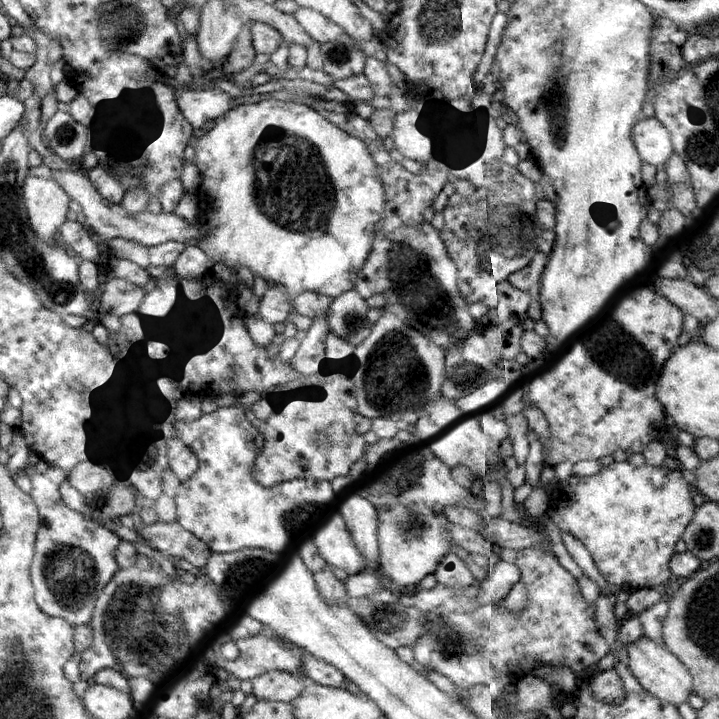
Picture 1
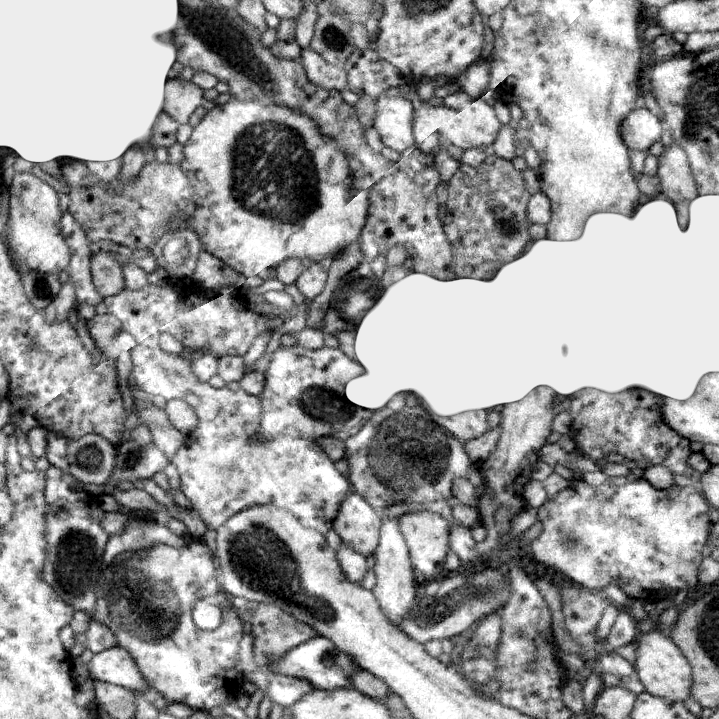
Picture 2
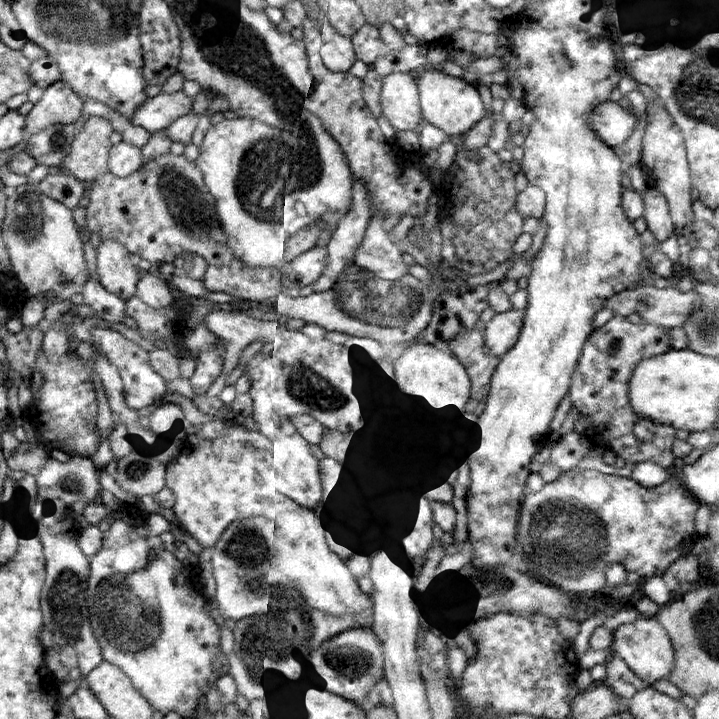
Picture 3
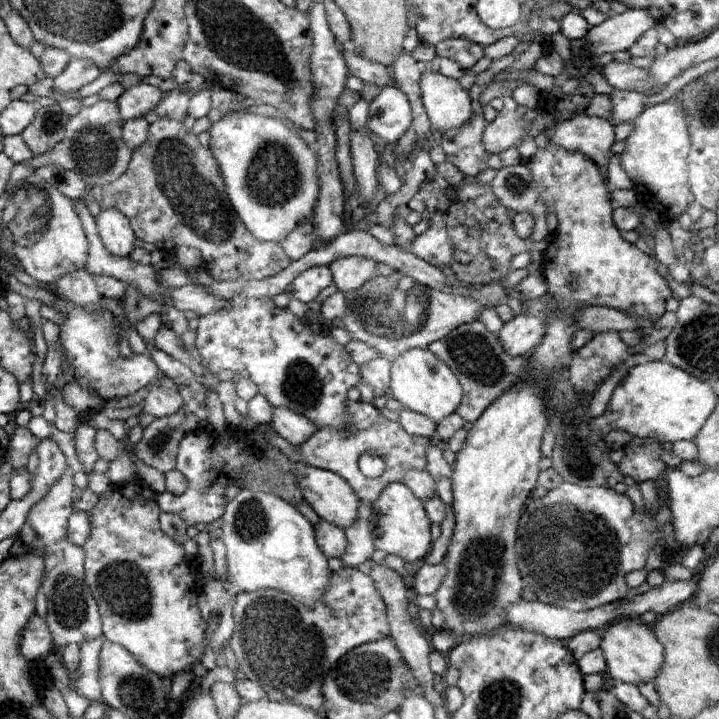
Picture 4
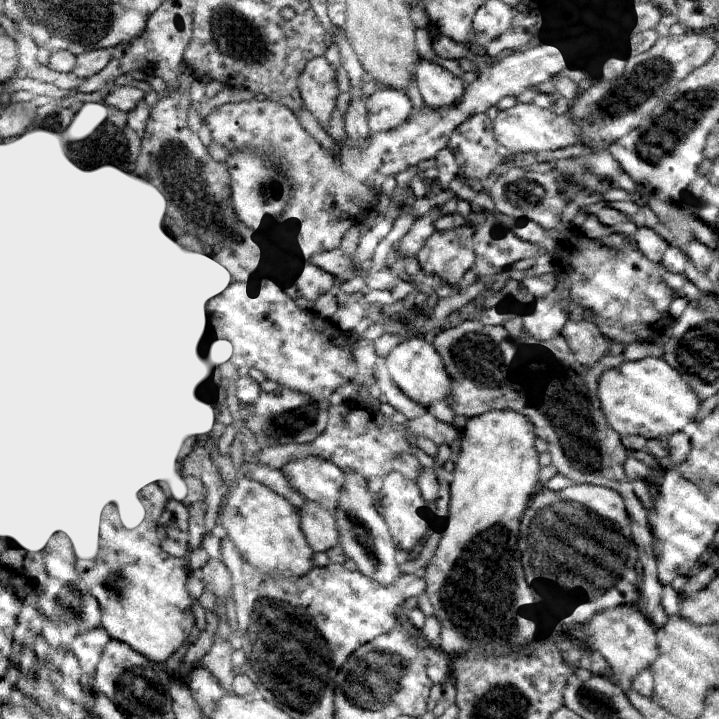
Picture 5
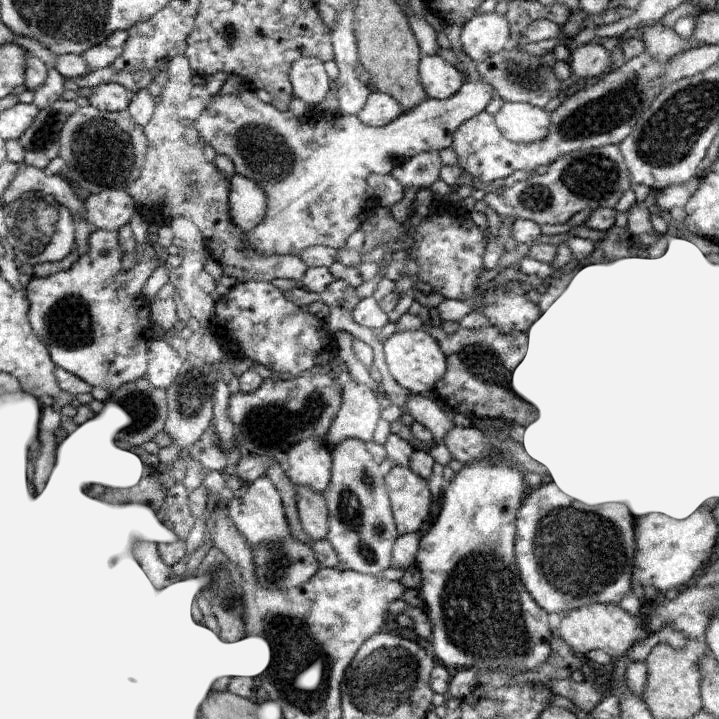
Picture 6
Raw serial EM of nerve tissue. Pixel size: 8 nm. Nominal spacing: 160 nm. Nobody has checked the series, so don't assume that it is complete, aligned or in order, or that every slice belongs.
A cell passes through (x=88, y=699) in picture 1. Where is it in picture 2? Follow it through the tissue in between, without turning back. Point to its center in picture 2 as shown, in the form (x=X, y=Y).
(x=116, y=666)

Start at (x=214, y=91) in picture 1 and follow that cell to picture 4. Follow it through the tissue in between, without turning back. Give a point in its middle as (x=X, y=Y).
(x=142, y=98)

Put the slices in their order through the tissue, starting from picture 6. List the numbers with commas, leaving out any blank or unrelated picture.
6, 5, 4, 3, 2, 1

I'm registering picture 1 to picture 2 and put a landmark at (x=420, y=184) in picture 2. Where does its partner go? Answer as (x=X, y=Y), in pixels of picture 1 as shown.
(x=417, y=209)

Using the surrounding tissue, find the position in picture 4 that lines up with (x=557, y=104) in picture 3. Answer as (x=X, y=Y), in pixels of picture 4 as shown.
(x=555, y=119)

